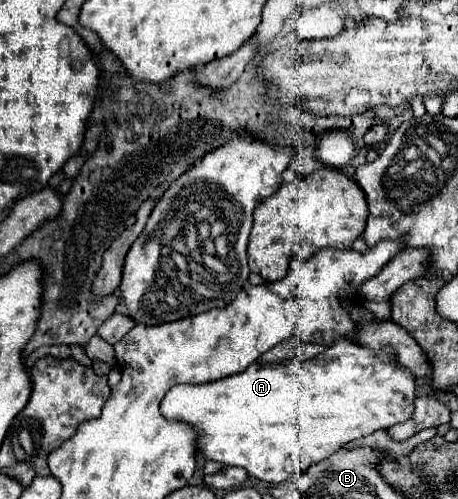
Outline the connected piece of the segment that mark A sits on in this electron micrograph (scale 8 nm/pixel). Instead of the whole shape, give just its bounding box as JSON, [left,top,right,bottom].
[160,337,414,483]

